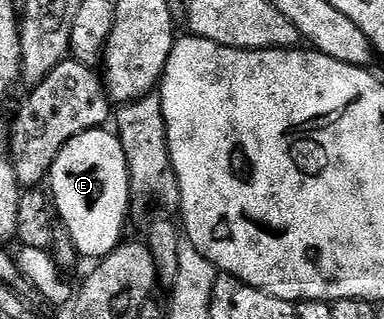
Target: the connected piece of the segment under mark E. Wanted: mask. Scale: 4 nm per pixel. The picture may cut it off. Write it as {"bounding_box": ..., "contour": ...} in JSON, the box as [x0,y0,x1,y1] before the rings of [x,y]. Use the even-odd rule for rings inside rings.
{"bounding_box":[48,127,131,258],"contour":[[[105,127],[94,128],[90,132],[72,138],[60,150],[60,154],[50,167],[48,177],[49,195],[52,197],[52,207],[60,221],[61,227],[70,236],[79,257],[94,256],[101,258],[107,256],[113,248],[123,243],[122,227],[126,224],[126,211],[131,211],[130,203],[130,175],[126,165],[126,155],[122,143],[117,135]]]}

